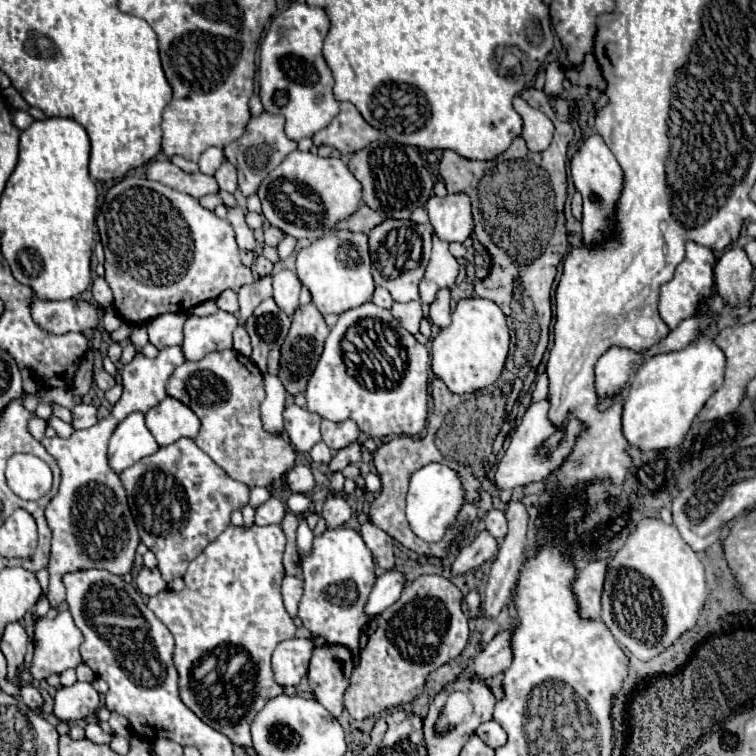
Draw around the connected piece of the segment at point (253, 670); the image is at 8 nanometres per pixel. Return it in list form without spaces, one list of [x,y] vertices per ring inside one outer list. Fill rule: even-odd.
[[[228,526],[214,542],[210,542],[208,546],[206,546],[206,550],[198,556],[198,558],[194,558],[192,562],[190,562],[190,566],[188,566],[188,570],[186,570],[186,574],[184,574],[184,582],[186,582],[186,588],[184,590],[180,590],[180,592],[174,592],[174,590],[162,590],[162,592],[158,592],[156,596],[152,596],[150,600],[148,600],[148,608],[168,626],[168,630],[174,634],[174,640],[176,640],[176,652],[174,652],[174,662],[176,662],[176,670],[178,670],[178,676],[180,676],[180,698],[182,698],[182,702],[202,720],[202,722],[206,722],[208,726],[212,726],[214,730],[218,730],[218,732],[222,732],[224,736],[228,736],[230,740],[232,740],[232,744],[236,744],[236,746],[240,746],[240,748],[252,748],[252,740],[250,740],[250,724],[252,724],[252,720],[254,720],[254,716],[264,708],[264,704],[266,704],[266,700],[270,700],[270,698],[274,698],[274,696],[280,696],[284,690],[282,690],[282,686],[280,684],[276,684],[276,680],[274,680],[274,672],[272,672],[272,662],[270,662],[270,658],[272,658],[272,652],[274,652],[274,648],[278,646],[278,642],[282,642],[282,640],[290,640],[290,638],[294,638],[294,634],[296,634],[296,626],[294,626],[294,620],[288,616],[288,612],[286,612],[286,608],[284,608],[284,602],[282,602],[282,596],[280,596],[280,582],[282,582],[282,578],[284,578],[284,568],[282,568],[282,552],[284,552],[284,544],[286,544],[286,536],[284,536],[284,532],[282,532],[282,528],[280,526],[252,526],[252,528],[242,528],[242,526]],[[236,646],[242,646],[242,652],[246,652],[248,654],[248,662],[242,666],[242,670],[240,670],[240,674],[232,680],[232,682],[226,682],[222,676],[224,676],[224,666],[226,666],[226,662],[228,662],[228,658],[226,658],[226,652],[228,652],[228,648],[236,648]],[[218,648],[224,648],[224,658],[220,658],[218,660],[218,672],[220,672],[220,678],[212,684],[212,686],[204,686],[202,684],[202,680],[204,680],[204,674],[206,672],[210,672],[210,670],[202,670],[200,668],[200,664],[202,662],[206,662],[206,658],[214,652],[214,650],[218,650]]]

